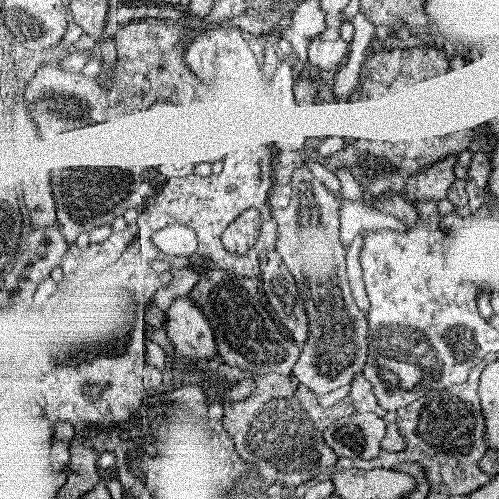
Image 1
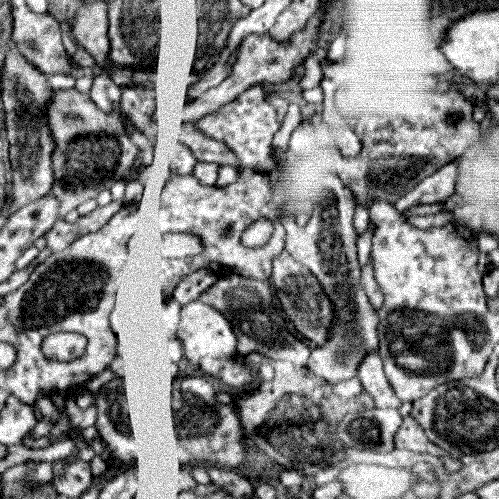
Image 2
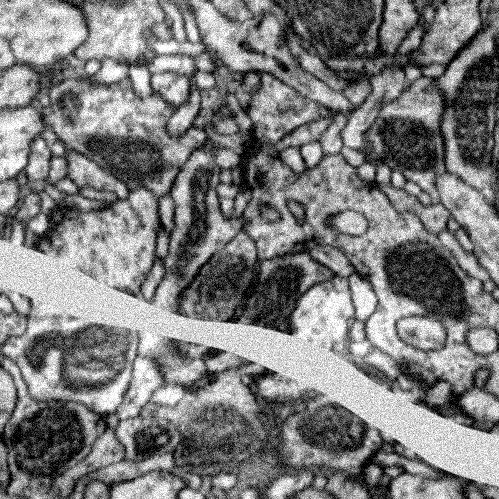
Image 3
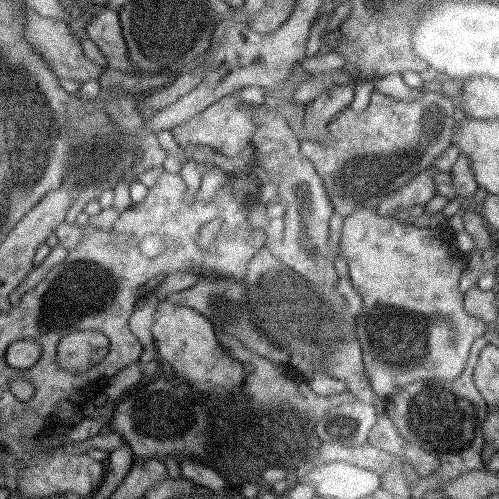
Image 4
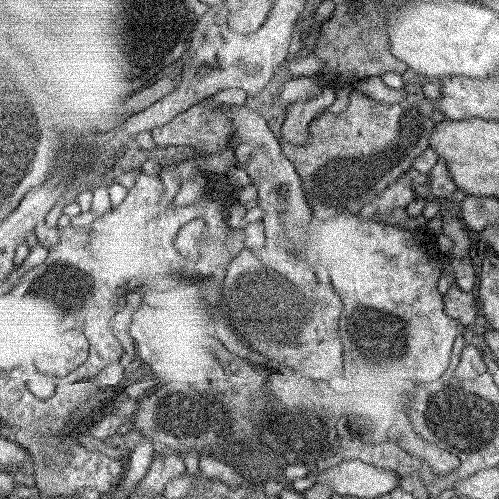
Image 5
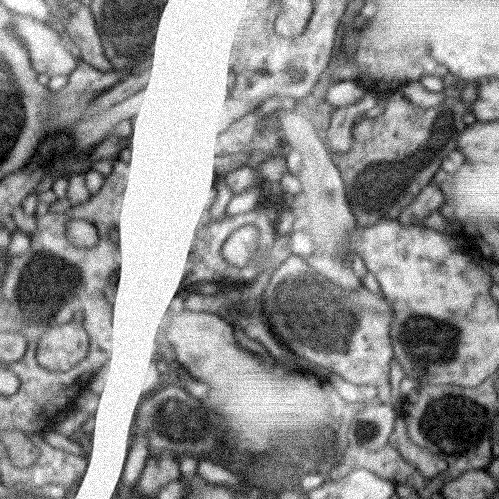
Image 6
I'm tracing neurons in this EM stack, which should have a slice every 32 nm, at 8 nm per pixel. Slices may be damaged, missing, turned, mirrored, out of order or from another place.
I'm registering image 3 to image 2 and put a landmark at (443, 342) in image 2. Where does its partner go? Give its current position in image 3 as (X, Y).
(70, 361)

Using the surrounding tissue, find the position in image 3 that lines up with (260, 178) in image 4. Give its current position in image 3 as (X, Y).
(244, 161)

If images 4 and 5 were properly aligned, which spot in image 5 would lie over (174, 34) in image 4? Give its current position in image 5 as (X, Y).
(154, 36)

